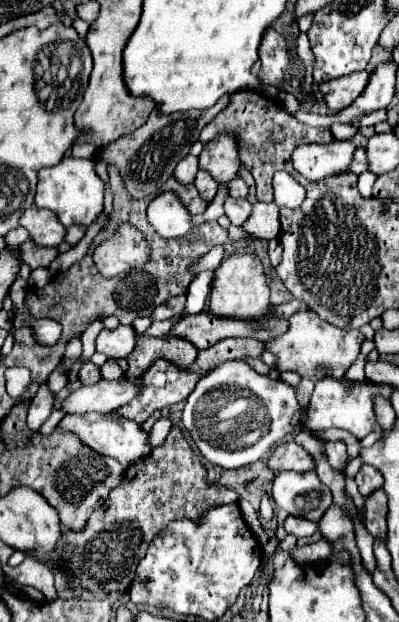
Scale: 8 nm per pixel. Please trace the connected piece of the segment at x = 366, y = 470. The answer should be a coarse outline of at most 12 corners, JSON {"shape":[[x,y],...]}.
{"shape":[[363,465],[355,477],[361,495],[371,495],[383,485],[383,475]]}

